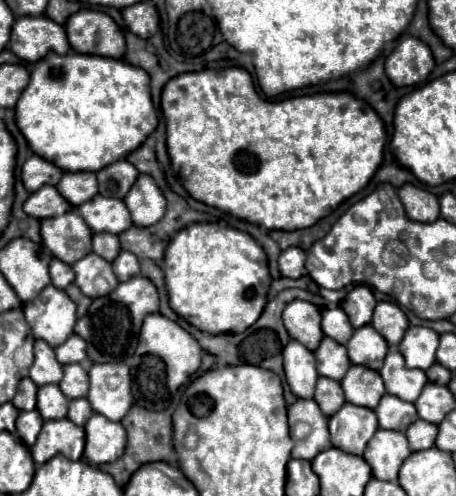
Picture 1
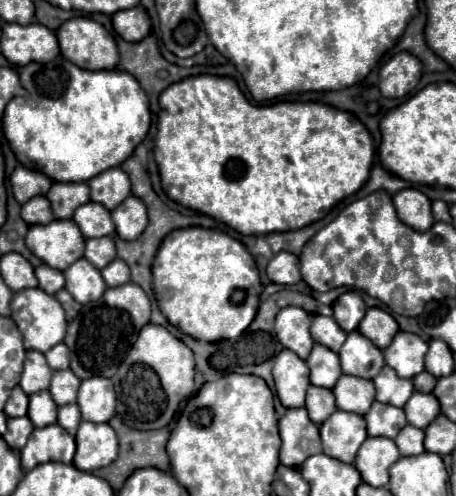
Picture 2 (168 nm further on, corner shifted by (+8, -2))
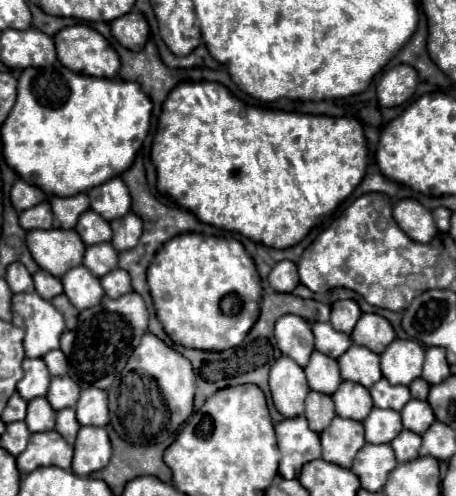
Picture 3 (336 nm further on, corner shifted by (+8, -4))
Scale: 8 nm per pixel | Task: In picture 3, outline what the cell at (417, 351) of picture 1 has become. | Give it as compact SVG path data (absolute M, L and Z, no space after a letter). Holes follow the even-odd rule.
M394 340L380 356L384 378L392 384L408 386L422 374L424 348L416 340Z

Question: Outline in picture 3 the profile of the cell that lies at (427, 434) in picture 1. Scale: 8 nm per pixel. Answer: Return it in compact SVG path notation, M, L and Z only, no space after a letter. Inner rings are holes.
M402 430L402 432L390 442L390 446L394 448L398 462L408 462L408 460L418 458L420 442L422 442L422 436L420 436L420 434L416 434L416 432L412 432L412 430Z

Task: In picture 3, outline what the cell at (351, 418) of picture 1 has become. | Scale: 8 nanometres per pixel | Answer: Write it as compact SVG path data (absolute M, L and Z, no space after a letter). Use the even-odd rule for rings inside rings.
M336 416L330 426L320 434L322 438L322 458L350 468L356 452L366 444L364 426L356 420L346 420Z

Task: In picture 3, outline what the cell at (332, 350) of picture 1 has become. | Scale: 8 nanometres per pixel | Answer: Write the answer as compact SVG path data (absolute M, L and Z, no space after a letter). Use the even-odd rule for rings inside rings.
M318 350L312 352L312 358L304 370L306 370L308 386L322 394L334 394L342 382L338 362Z

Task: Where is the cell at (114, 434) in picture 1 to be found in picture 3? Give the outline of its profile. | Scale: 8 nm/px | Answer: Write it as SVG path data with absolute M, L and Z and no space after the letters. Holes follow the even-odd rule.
M82 426L74 442L72 472L78 476L88 476L108 466L110 458L112 458L112 444L106 430L98 426Z

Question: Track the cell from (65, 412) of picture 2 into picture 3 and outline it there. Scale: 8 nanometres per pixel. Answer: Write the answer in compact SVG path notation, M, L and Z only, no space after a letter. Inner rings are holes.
M72 408L60 410L58 418L56 418L56 432L64 434L64 440L68 444L74 444L78 430L80 430L80 424L76 422L76 412Z

